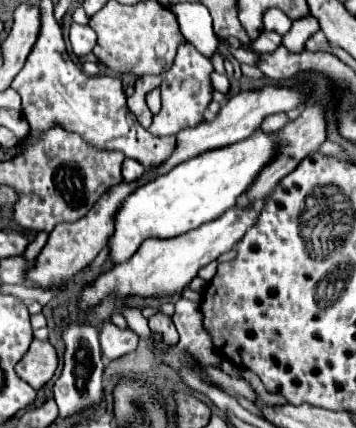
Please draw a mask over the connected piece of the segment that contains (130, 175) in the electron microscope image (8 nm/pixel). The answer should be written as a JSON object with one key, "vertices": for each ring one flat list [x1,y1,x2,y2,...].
{"vertices":[[126,159,126,161,124,161,124,165,122,165,122,175,124,175,124,181,126,181,126,183,134,183,134,181,142,179,142,177,144,177,142,173,146,173,146,171,142,169,142,165,140,165,138,161,134,161,134,159]]}

